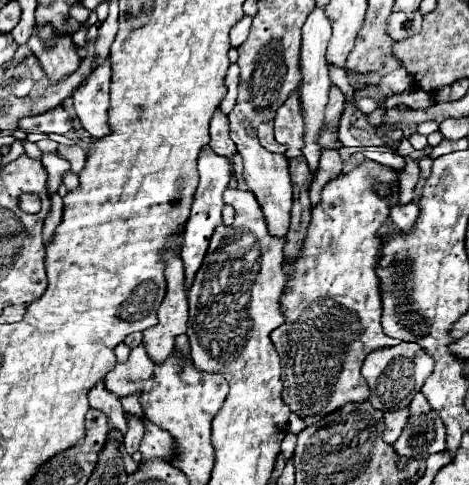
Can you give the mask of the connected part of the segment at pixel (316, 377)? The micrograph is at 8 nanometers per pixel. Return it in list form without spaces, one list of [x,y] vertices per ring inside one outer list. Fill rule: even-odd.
[[[366,162],[347,174],[331,179],[321,193],[321,202],[313,209],[313,219],[309,225],[309,235],[303,245],[303,253],[295,263],[295,273],[287,281],[283,295],[283,313],[287,321],[283,327],[271,333],[271,341],[281,357],[281,379],[287,389],[283,389],[283,401],[297,413],[301,419],[321,413],[327,415],[349,401],[365,401],[369,397],[369,387],[361,377],[359,369],[367,353],[379,347],[399,345],[399,339],[393,339],[381,329],[381,281],[377,277],[379,257],[383,249],[383,237],[377,235],[379,227],[389,219],[391,203],[399,199],[399,175],[391,167],[375,164],[366,169]],[[375,185],[389,185],[389,195],[379,197]]]

